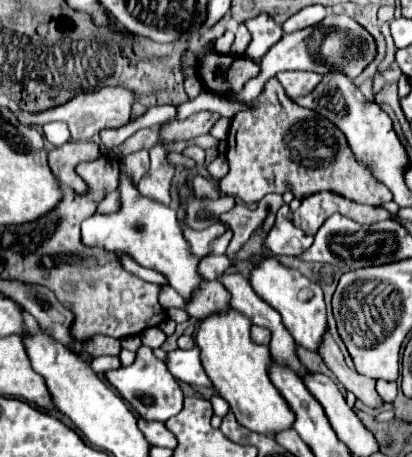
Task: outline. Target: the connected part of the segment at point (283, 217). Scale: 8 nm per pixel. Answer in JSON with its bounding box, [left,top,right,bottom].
[266,204,314,256]

